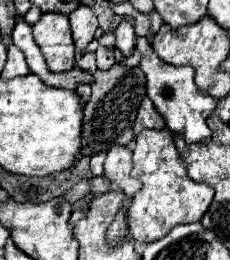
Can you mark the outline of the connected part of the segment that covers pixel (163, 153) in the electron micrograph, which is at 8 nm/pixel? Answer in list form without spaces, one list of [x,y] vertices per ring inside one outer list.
[[[168,128],[142,130],[136,138],[132,176],[142,182],[142,190],[132,198],[128,206],[128,232],[136,242],[152,242],[166,236],[176,224],[200,222],[208,210],[214,190],[206,184],[198,184],[188,178],[186,166],[182,166],[174,136]]]

